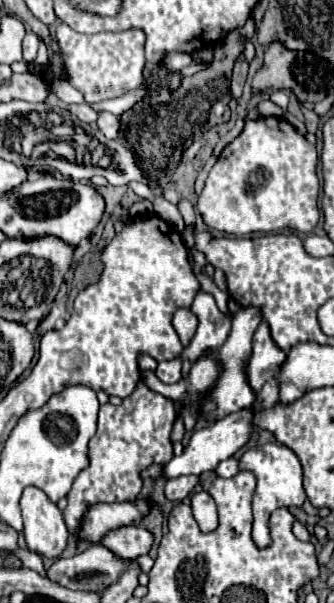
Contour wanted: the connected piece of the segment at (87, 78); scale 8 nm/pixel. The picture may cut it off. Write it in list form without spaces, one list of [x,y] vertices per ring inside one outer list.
[[[67,24],[57,26],[55,40],[61,46],[61,56],[67,66],[69,82],[85,94],[87,104],[71,104],[69,110],[81,122],[89,124],[97,120],[97,112],[89,108],[91,102],[99,102],[105,98],[117,98],[129,90],[135,90],[143,84],[143,42],[145,34],[141,30],[125,30],[125,32],[99,32],[99,34],[79,34],[71,30]]]

